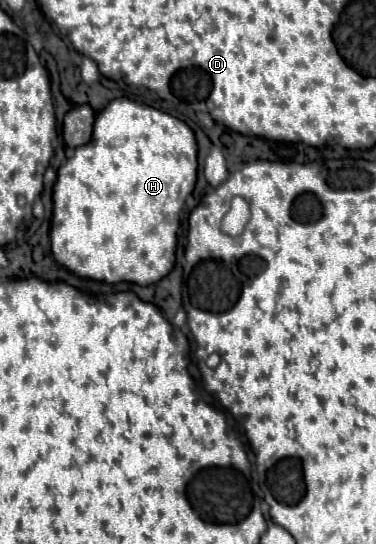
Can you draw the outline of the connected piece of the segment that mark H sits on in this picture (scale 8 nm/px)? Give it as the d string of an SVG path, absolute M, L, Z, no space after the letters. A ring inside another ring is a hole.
M128 97L112 99L98 113L92 141L76 147L74 157L58 169L58 181L54 185L54 221L50 229L52 253L58 263L80 277L106 283L130 281L150 285L166 277L176 263L180 211L196 185L196 155L196 135L184 121L154 107L130 101Z

